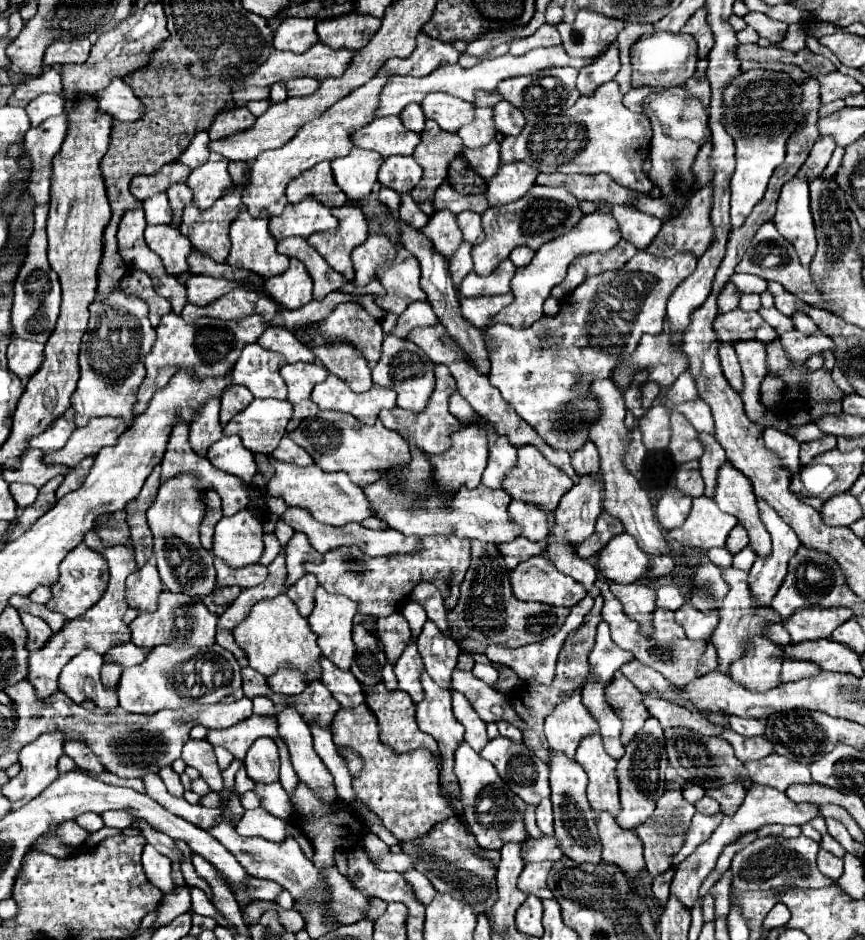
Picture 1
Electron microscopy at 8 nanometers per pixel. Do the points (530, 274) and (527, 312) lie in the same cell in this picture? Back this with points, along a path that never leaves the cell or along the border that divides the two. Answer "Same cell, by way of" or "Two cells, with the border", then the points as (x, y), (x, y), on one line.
Same cell, by way of (531, 293)

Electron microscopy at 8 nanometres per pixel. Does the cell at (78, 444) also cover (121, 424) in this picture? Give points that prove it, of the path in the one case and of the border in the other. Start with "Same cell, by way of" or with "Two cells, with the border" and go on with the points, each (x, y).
Same cell, by way of (100, 431)

